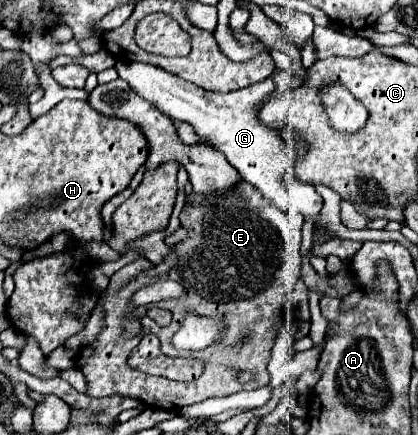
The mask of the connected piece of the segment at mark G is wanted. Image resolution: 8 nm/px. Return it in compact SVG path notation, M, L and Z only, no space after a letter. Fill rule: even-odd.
M116 63L120 79L124 79L136 93L144 99L154 103L162 113L172 117L174 121L190 123L200 135L210 139L210 145L222 151L228 161L240 171L240 175L254 185L266 201L276 205L284 213L302 213L302 217L314 219L322 209L322 197L318 191L308 185L300 183L298 179L290 179L292 173L292 153L284 147L280 135L264 127L256 117L256 105L274 91L274 81L264 79L244 89L216 93L204 91L194 83L188 83L160 67L148 63Z

